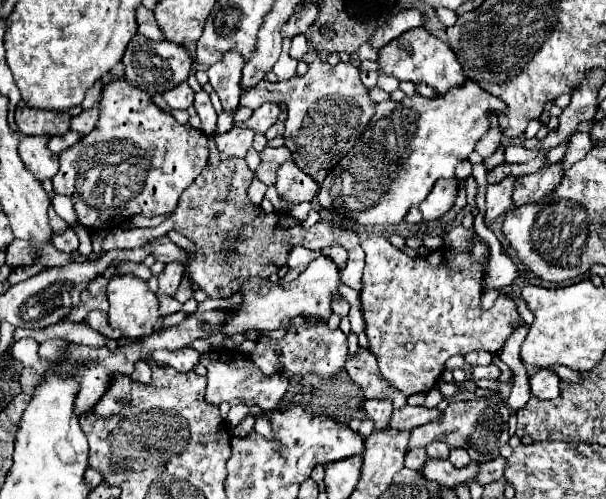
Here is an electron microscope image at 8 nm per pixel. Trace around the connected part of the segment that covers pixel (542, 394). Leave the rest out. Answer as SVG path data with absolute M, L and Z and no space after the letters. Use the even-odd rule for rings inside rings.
M539 370L529 380L531 394L539 400L553 400L559 396L559 376L549 370Z

